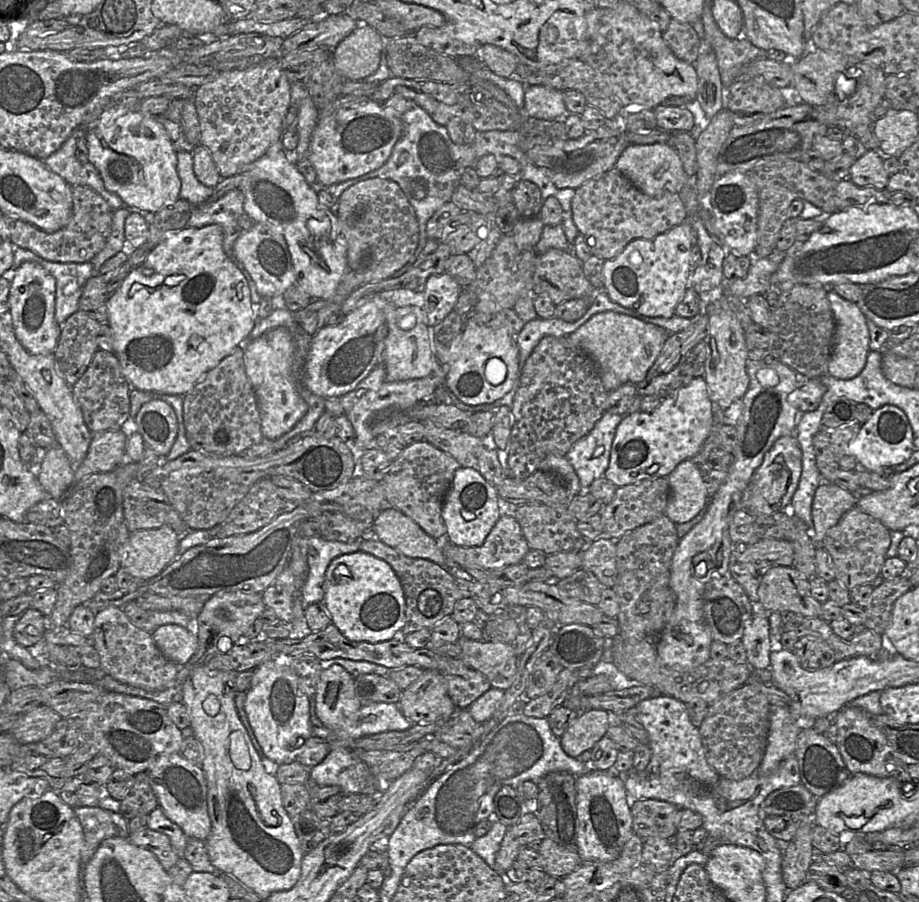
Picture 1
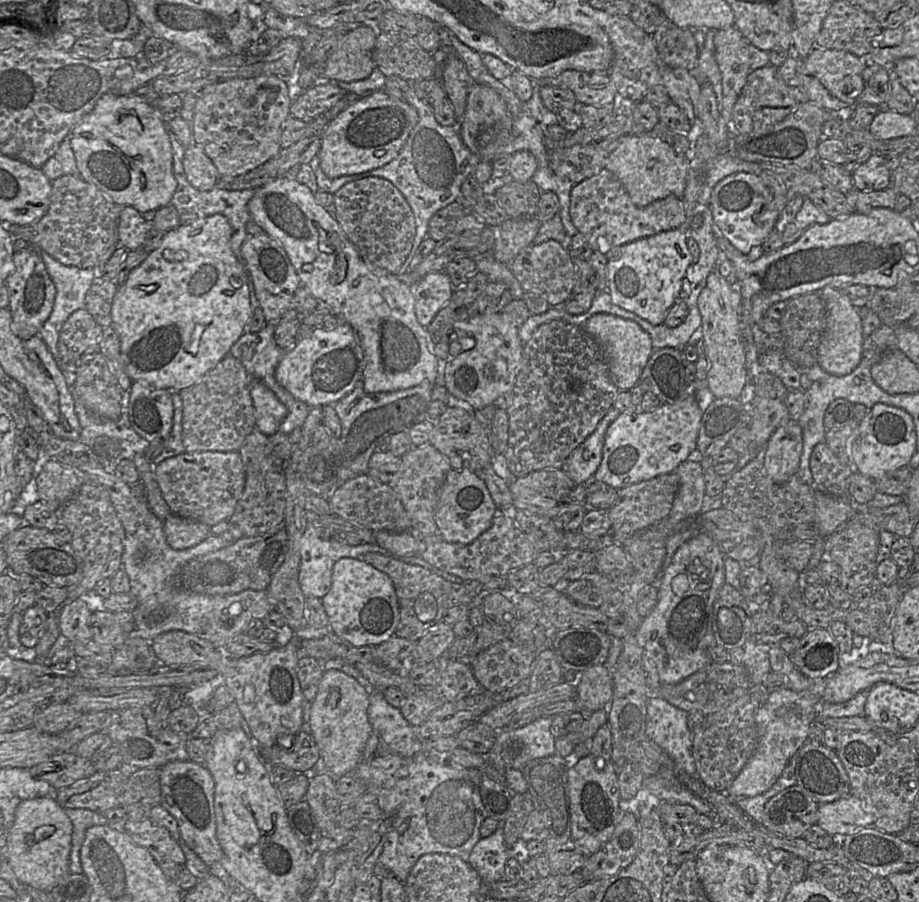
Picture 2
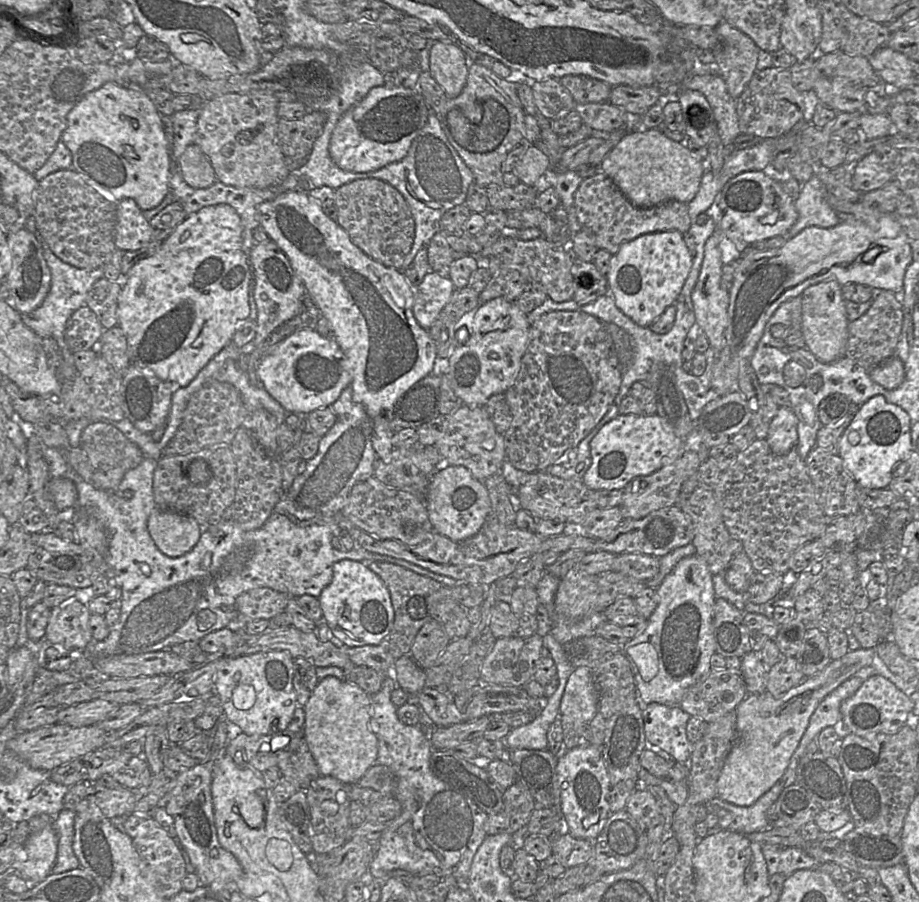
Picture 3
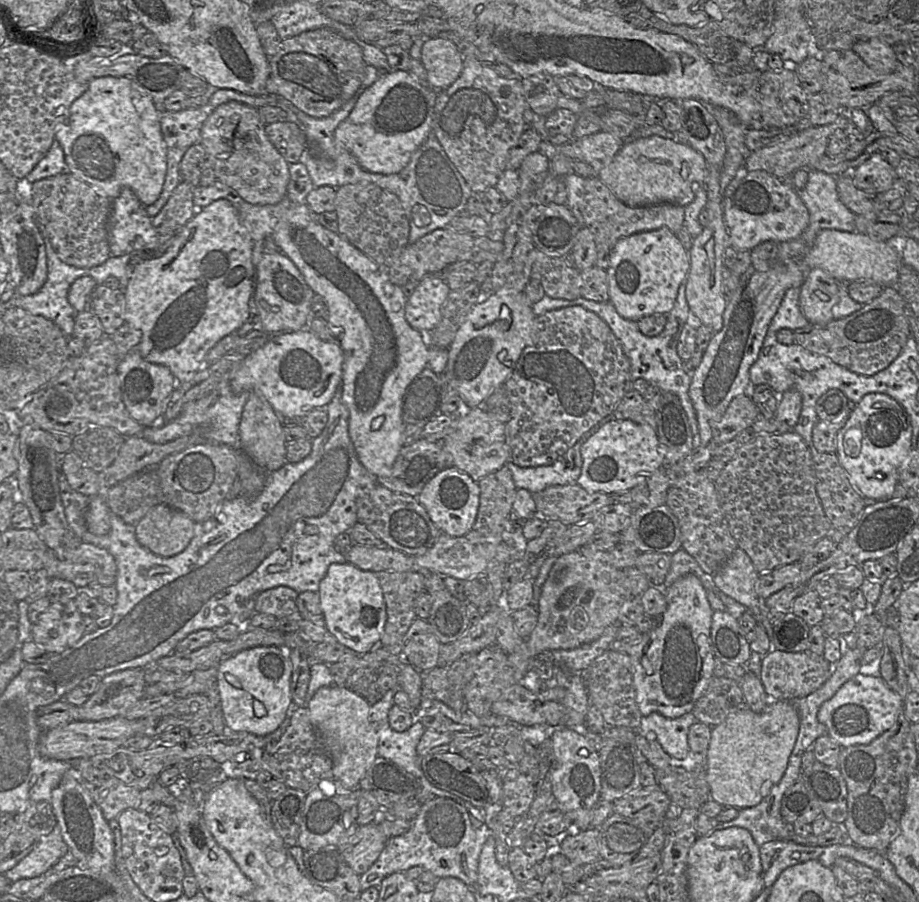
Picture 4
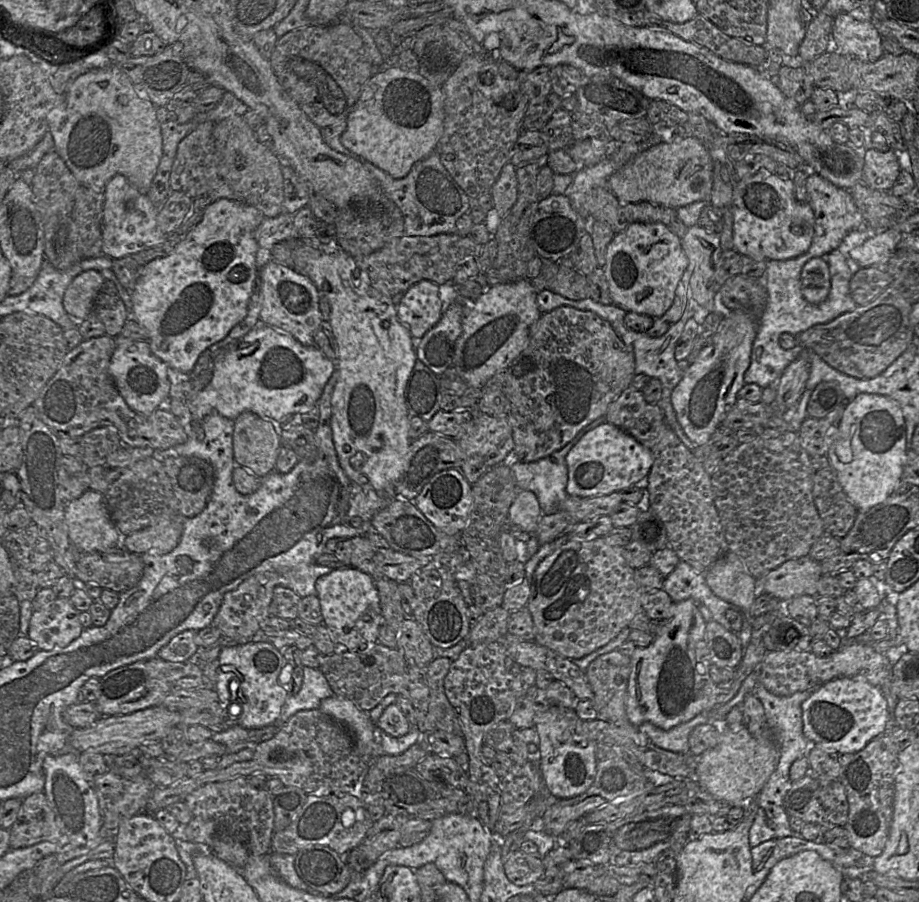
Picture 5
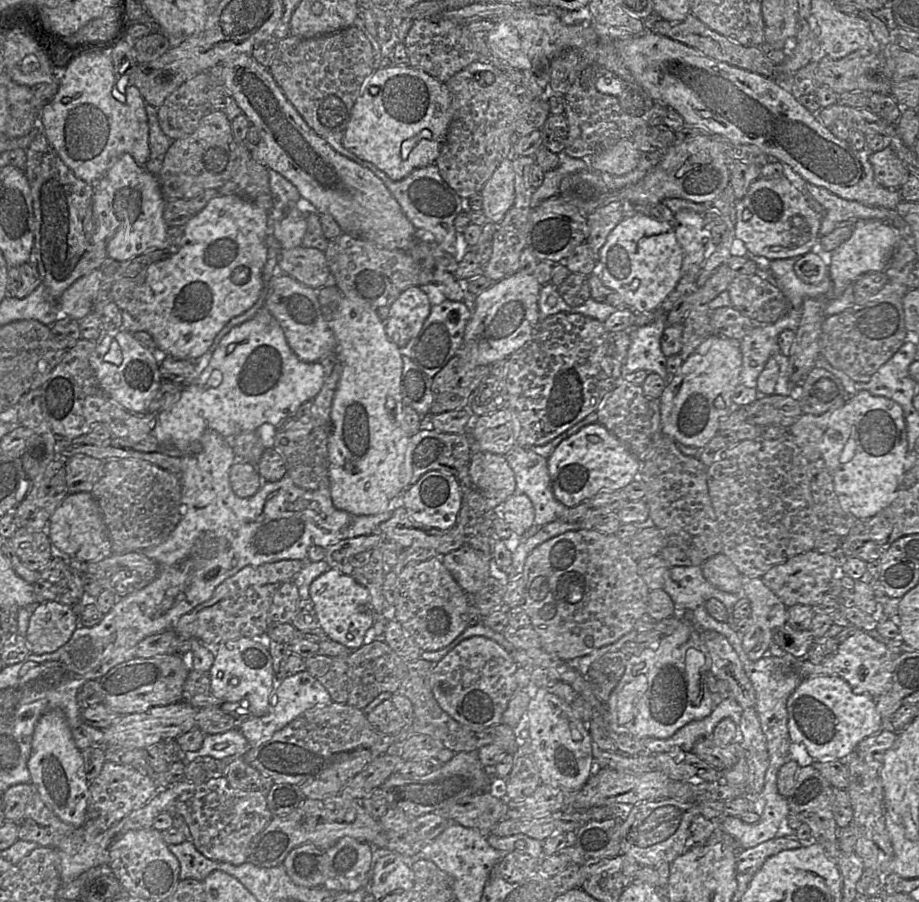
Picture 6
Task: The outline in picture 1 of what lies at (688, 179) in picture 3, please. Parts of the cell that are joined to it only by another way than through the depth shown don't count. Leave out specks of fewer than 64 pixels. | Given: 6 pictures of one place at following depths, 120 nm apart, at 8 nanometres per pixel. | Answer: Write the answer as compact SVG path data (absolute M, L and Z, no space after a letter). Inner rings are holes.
M666 143L630 144L621 153L615 167L641 192L648 196L661 196L664 192L679 193L688 175L676 149Z

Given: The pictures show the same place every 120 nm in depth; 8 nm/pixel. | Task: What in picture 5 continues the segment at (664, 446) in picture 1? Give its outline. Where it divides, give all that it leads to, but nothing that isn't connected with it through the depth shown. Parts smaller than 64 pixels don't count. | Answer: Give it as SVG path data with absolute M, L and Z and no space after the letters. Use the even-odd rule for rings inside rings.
M604 423L587 432L566 456L568 482L566 492L570 496L593 497L620 492L636 484L643 484L653 465L652 452L619 427Z

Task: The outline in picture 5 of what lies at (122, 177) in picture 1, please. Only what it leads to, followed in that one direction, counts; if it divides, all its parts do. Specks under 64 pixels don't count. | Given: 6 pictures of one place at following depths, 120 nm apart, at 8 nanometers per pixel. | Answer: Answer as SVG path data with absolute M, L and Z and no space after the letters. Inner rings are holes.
M112 64L109 67L92 69L77 77L72 85L69 87L69 89L66 91L65 101L60 106L53 108L48 113L47 122L49 125L49 131L51 132L54 140L54 150L62 158L67 168L70 170L70 172L73 174L80 185L94 190L103 191L106 184L112 177L114 177L115 175L123 175L139 192L143 194L148 193L162 156L162 135L160 125L156 116L156 107L147 98L144 89L138 88L136 85L134 85L130 78L124 72L122 72L118 68L118 66ZM120 96L126 97L126 104L122 104L119 101Z

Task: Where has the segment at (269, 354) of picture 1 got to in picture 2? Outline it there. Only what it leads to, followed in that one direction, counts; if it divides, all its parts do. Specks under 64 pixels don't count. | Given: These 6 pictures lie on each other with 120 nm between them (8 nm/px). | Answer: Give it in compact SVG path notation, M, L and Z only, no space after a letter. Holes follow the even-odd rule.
M251 379L250 396L254 407L255 428L266 436L274 434L287 415L286 406L261 381Z

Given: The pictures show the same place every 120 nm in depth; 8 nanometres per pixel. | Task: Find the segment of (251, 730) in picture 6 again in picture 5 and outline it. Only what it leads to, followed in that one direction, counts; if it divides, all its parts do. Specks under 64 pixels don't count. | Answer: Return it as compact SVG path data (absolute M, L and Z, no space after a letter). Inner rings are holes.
M303 668L303 684L299 692L290 694L274 723L278 728L300 710L318 709L323 699L334 695L326 677L319 668Z

